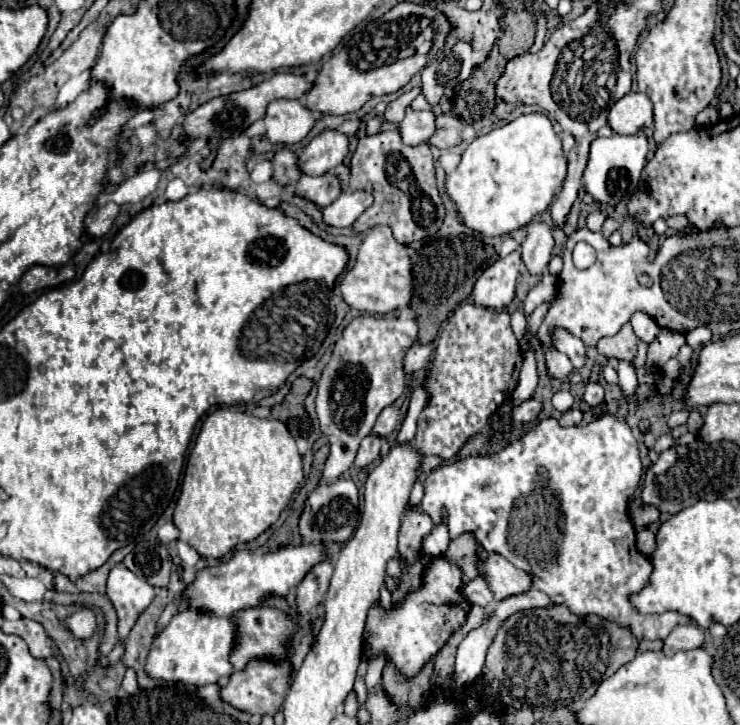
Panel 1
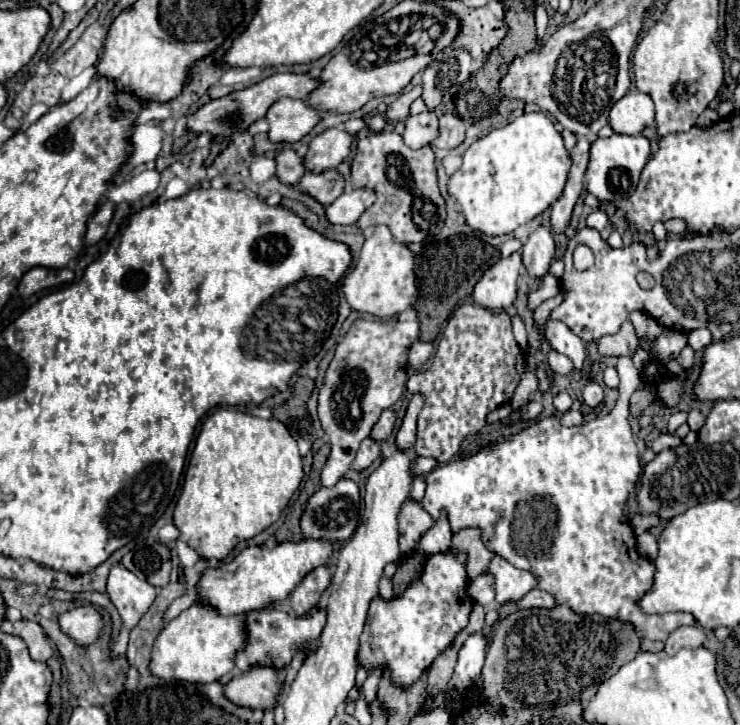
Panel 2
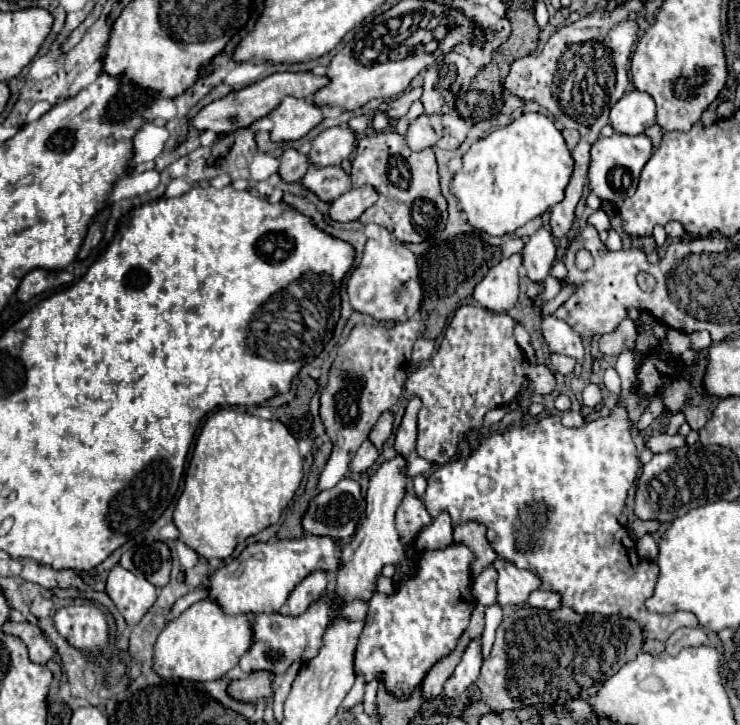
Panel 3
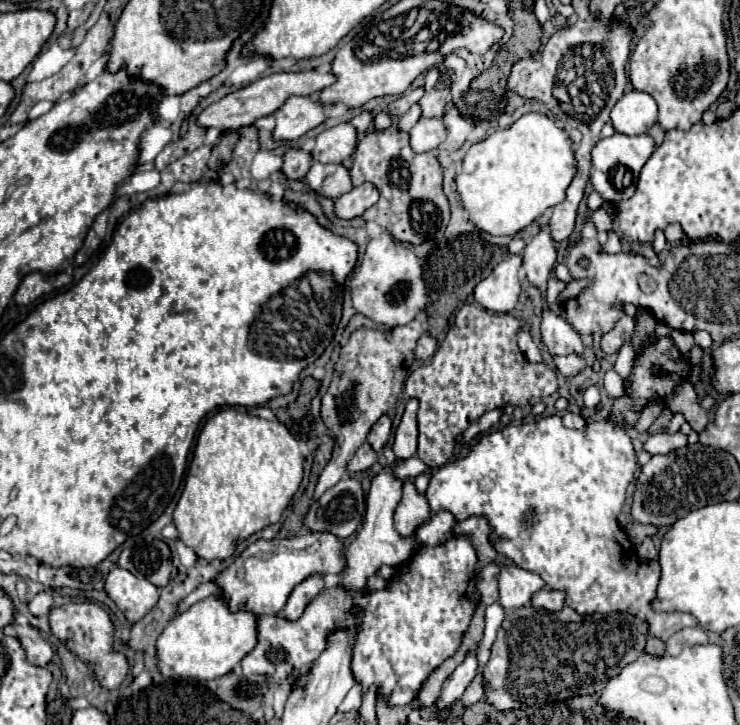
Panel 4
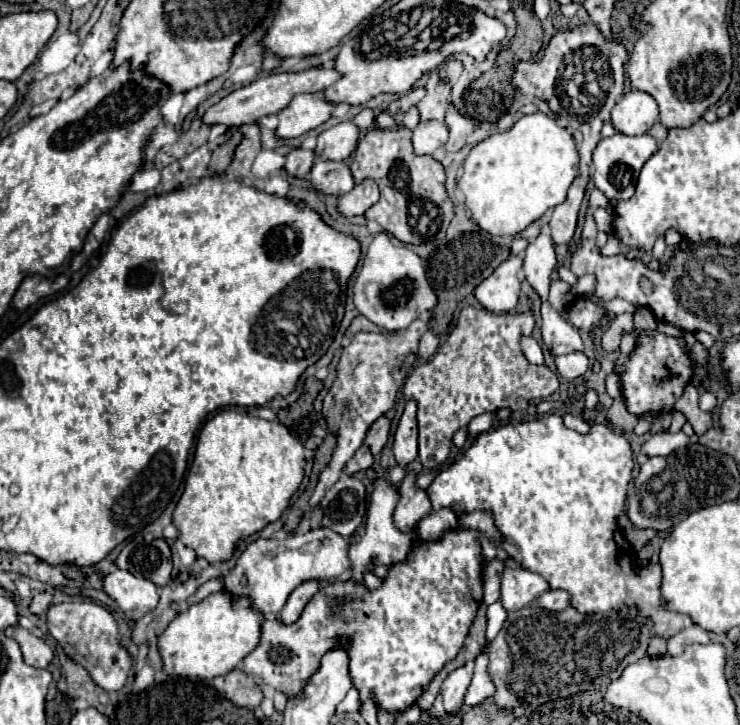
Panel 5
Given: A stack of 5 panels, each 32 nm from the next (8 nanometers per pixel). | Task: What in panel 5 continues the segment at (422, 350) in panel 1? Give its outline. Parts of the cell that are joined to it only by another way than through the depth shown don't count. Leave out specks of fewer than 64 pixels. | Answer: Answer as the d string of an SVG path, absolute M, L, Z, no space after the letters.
M428 328L426 334L420 338L420 350L418 350L418 356L420 356L420 358L432 356L432 354L438 350L438 344L440 344L440 336L438 336L432 328Z

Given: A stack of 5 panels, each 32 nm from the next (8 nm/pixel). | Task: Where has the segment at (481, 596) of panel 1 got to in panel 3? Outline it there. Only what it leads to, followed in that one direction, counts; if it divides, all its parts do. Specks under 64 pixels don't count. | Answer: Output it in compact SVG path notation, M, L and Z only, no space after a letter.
M488 566L488 568L484 568L484 572L480 572L480 576L474 578L472 594L484 606L490 606L496 602L496 596L498 596L498 592L496 592L496 568Z

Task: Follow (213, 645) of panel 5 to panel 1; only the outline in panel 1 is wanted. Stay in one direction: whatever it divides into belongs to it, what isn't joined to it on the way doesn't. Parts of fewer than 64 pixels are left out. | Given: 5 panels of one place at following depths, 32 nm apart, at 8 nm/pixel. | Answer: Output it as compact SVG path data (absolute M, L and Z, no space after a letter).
M188 608L176 614L170 624L156 636L148 654L146 672L152 678L168 682L184 682L192 686L204 686L218 682L234 672L230 654L236 648L236 622L234 618L218 618L198 608Z

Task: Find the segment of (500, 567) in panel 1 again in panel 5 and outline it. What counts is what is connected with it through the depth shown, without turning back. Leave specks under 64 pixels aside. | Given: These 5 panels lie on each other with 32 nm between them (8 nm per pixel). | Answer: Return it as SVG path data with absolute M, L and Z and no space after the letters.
M506 568L502 578L500 600L506 610L520 610L534 606L536 600L548 590L548 582L540 574L522 568Z

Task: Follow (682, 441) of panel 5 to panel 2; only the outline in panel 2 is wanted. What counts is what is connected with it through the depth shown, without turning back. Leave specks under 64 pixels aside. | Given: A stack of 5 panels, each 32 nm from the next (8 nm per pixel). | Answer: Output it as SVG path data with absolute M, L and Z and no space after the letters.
M658 434L652 442L650 442L650 448L658 454L662 450L670 450L670 448L676 448L682 444L682 438L674 436L674 434Z

